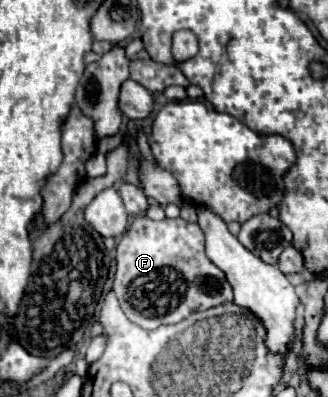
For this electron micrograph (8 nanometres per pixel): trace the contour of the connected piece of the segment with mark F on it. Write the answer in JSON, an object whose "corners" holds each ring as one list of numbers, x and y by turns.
{"corners":[[148,216,134,218,116,246,114,292,124,314,146,330,176,324,196,310,208,310,232,300,232,288,224,272,204,254,204,234,200,226,182,218,164,218,160,222]]}

